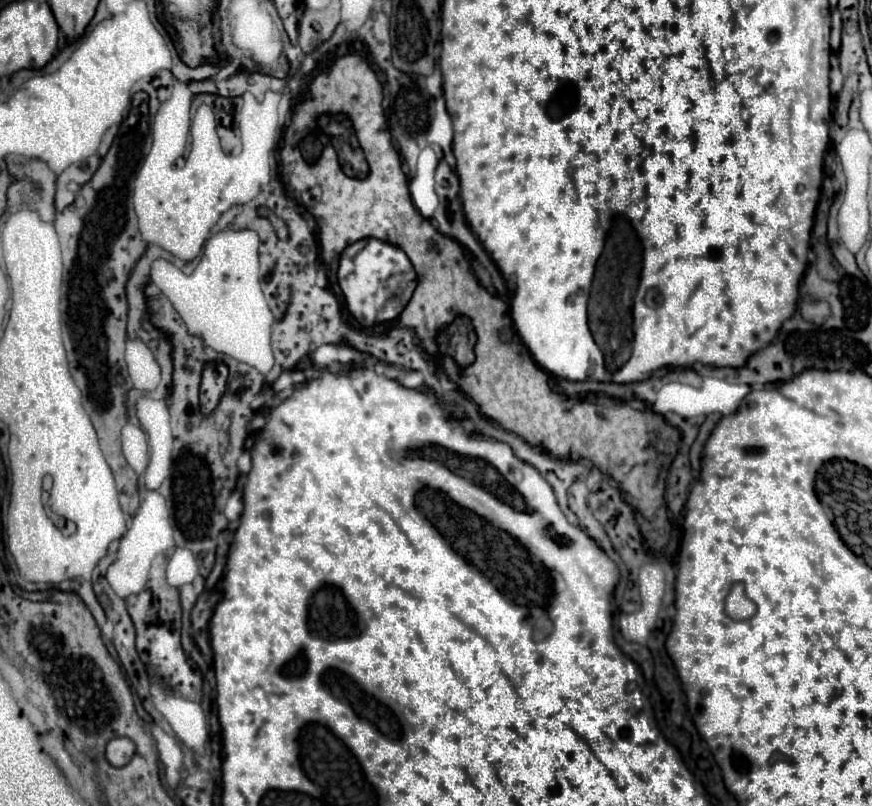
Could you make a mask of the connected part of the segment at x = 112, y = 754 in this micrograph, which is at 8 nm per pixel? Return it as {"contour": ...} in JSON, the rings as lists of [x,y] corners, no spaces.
{"contour":[[[115,737],[107,743],[107,761],[115,767],[127,765],[133,753],[135,753],[135,743],[127,737]]]}

